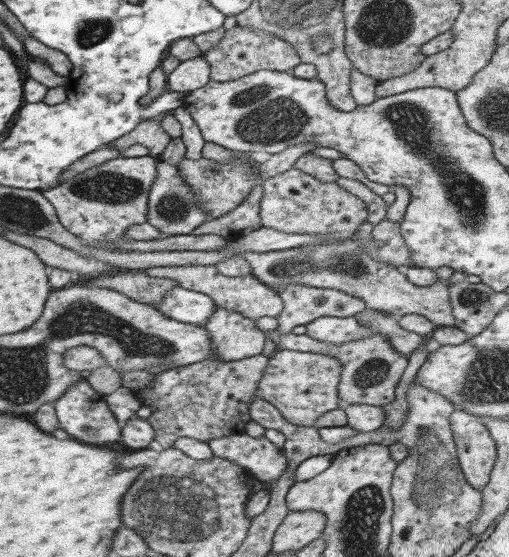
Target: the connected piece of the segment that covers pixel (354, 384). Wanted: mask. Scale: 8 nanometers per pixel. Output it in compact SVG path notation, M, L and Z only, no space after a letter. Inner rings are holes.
M276 329L264 331L264 335L268 341L273 341L278 350L327 354L327 356L337 358L341 362L341 373L339 373L336 387L341 404L361 403L381 408L387 403L393 402L396 385L408 363L407 357L393 349L387 336L374 332L371 333L371 336L365 336L363 339L341 344L315 340L305 334L295 335L292 332L281 334Z

